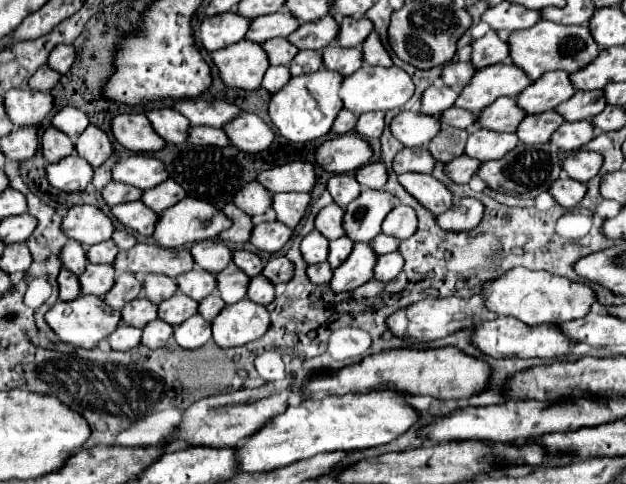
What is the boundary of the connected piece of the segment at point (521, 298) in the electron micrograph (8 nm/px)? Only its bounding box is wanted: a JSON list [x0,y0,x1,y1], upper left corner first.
[481,267,595,325]

